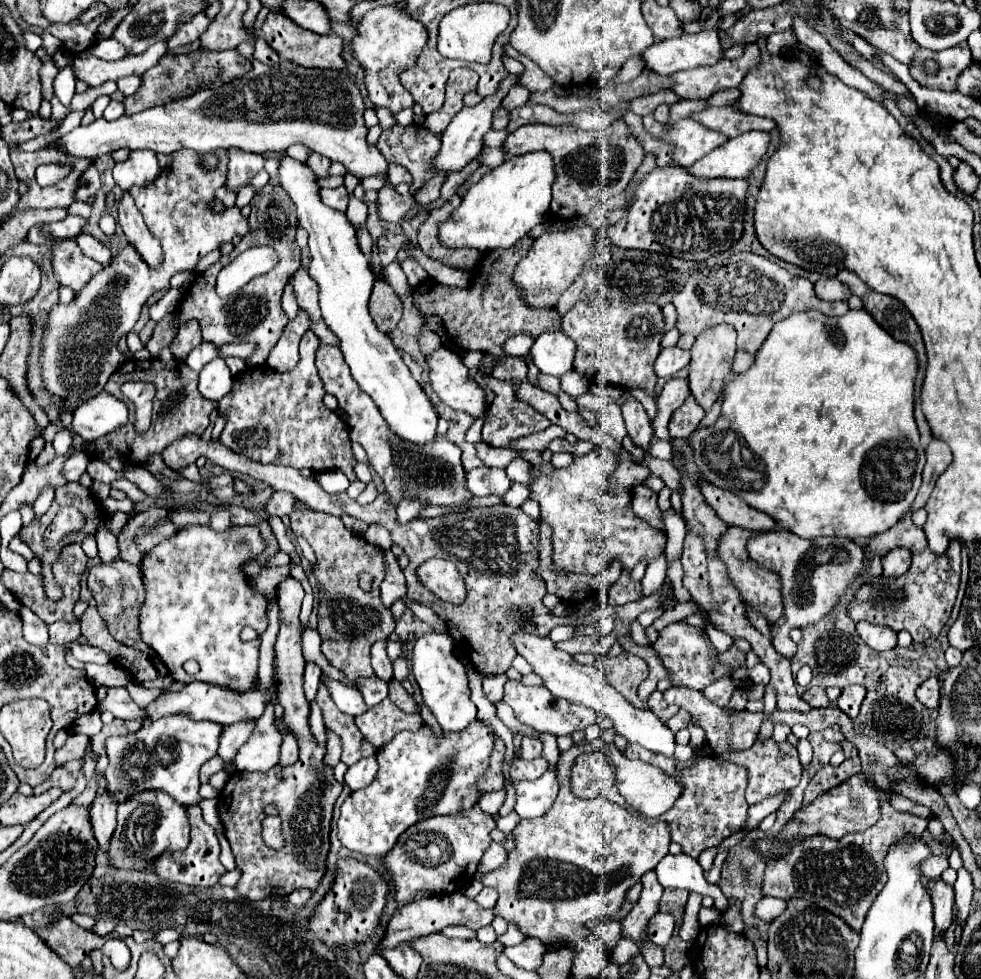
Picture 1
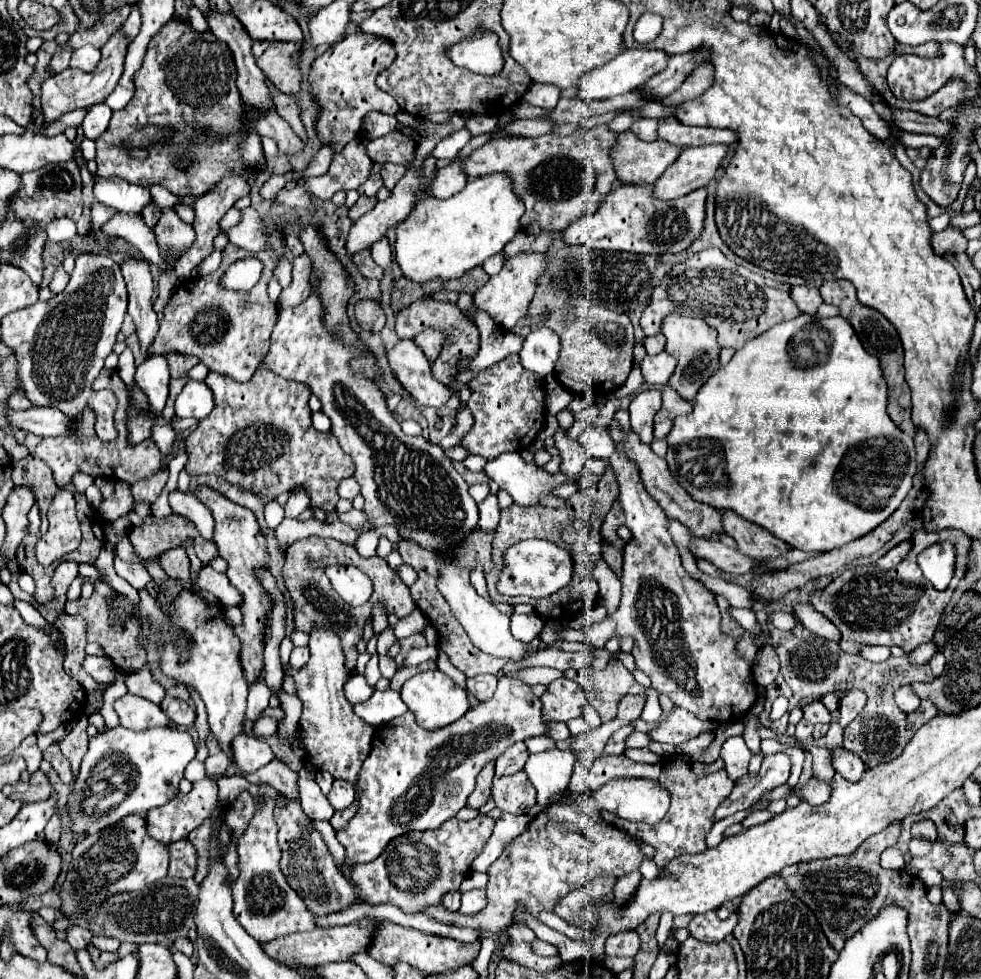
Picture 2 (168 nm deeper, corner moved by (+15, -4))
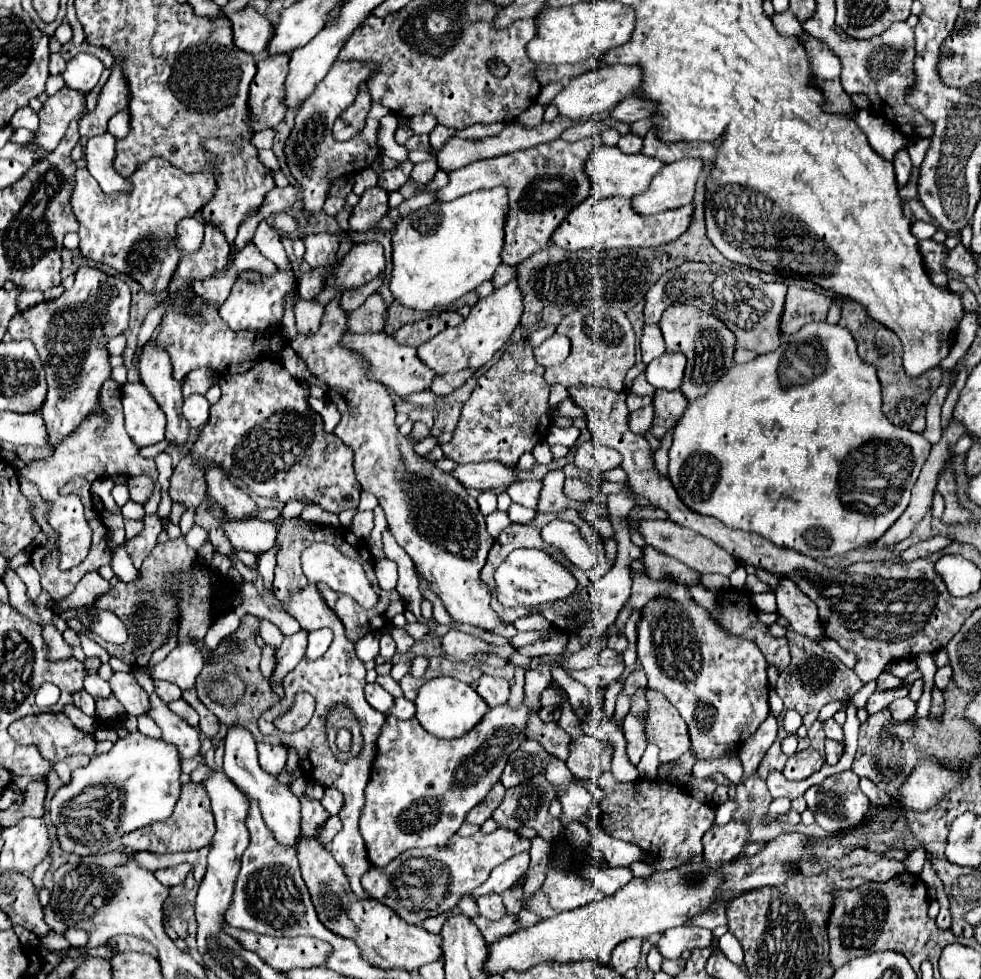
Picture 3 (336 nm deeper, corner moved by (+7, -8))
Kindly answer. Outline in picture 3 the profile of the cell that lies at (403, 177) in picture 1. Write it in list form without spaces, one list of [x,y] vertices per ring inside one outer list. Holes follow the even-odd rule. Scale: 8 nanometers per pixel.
[[[401,162],[401,164],[397,164],[393,170],[385,170],[385,172],[379,176],[377,186],[383,188],[385,192],[399,190],[399,188],[409,180],[411,170],[413,170],[413,164],[411,164],[411,162]]]

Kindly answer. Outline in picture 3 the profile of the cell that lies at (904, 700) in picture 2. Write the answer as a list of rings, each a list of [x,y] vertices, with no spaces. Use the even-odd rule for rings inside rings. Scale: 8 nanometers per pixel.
[[[899,698],[899,700],[893,700],[893,704],[889,704],[889,712],[891,712],[893,720],[897,720],[897,722],[911,720],[915,714],[915,708],[917,708],[917,704],[911,702],[909,698]]]

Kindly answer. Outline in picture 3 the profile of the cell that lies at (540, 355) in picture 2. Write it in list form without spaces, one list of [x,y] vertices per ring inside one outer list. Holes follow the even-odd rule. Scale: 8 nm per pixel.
[[[555,332],[551,338],[547,338],[543,344],[535,348],[535,358],[541,366],[549,368],[549,366],[561,364],[569,356],[569,352],[571,352],[569,338]]]

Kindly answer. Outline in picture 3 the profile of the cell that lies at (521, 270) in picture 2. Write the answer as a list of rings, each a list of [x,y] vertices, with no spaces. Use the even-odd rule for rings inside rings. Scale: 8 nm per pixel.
[[[509,282],[503,288],[495,290],[491,296],[479,300],[471,314],[463,320],[463,324],[455,328],[447,328],[439,332],[429,342],[421,344],[417,348],[417,356],[421,362],[425,362],[435,374],[447,374],[447,372],[459,372],[463,368],[467,370],[479,370],[485,362],[493,358],[493,354],[509,340],[513,330],[519,324],[523,312],[523,296],[517,286],[517,282]]]

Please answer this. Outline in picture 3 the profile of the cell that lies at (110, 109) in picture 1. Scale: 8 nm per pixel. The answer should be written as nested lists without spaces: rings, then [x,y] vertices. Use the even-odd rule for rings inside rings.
[[[109,132],[95,136],[95,138],[89,138],[83,154],[85,154],[87,170],[99,182],[99,186],[105,194],[129,192],[131,190],[131,184],[123,176],[119,176],[113,168],[115,138]]]

